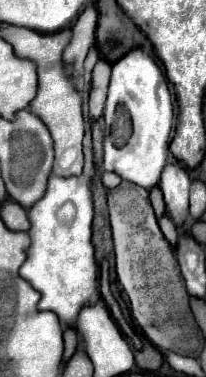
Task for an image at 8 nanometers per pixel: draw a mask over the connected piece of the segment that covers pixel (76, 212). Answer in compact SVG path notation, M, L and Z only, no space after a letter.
M50 175L44 197L38 199L26 213L28 213L28 221L30 221L30 229L28 229L30 247L26 249L28 259L20 267L20 277L30 281L32 287L42 293L38 309L54 311L64 325L72 325L74 327L76 325L74 321L78 317L80 307L86 305L86 303L94 303L96 295L98 295L98 291L96 291L98 267L96 267L96 259L94 259L94 247L90 243L90 237L92 237L92 215L94 215L90 187L80 177Z

